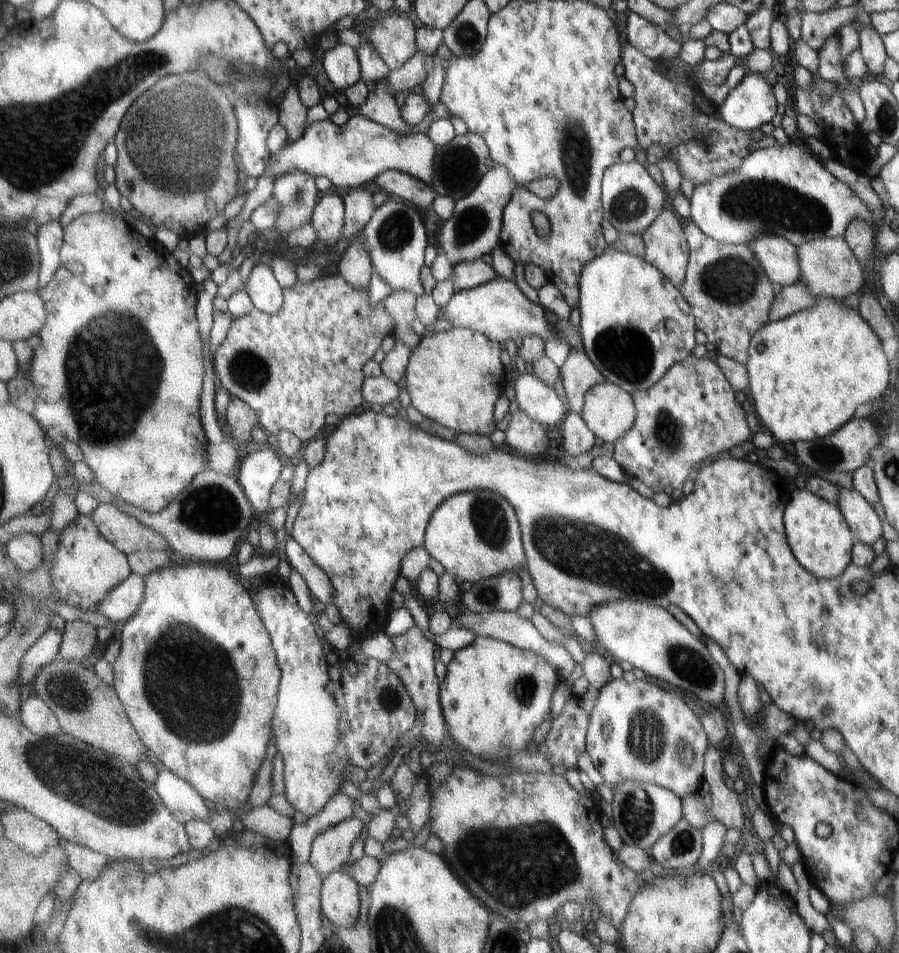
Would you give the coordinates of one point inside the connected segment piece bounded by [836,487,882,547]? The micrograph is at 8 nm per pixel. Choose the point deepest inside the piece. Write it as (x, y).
(863, 523)

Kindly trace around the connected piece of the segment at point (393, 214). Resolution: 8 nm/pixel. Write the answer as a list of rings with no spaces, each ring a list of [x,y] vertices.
[[[392,198],[381,205],[371,222],[364,227],[365,248],[371,253],[374,270],[377,271],[395,291],[413,292],[418,297],[425,294],[421,284],[421,268],[425,266],[425,250],[429,246],[429,230],[423,222],[419,208],[406,201]]]

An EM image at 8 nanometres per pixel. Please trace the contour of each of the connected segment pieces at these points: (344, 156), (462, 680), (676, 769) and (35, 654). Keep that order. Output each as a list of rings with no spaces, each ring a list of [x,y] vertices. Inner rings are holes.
[[[353,113],[352,118],[345,125],[337,125],[331,120],[311,123],[301,140],[293,145],[288,145],[271,155],[271,161],[275,161],[274,172],[269,175],[267,172],[257,181],[257,186],[247,194],[247,200],[239,214],[241,222],[251,218],[253,210],[259,208],[261,204],[267,204],[269,199],[274,197],[274,183],[279,176],[284,173],[302,169],[304,172],[311,173],[315,177],[323,176],[330,179],[335,187],[347,187],[348,190],[357,189],[373,183],[377,176],[389,170],[397,170],[408,173],[410,176],[432,185],[435,177],[435,160],[438,148],[431,141],[427,133],[412,133],[409,135],[399,135],[393,129],[382,126],[377,121],[371,121],[362,115]]]
[[[477,637],[471,646],[456,651],[454,661],[448,664],[446,677],[440,681],[448,736],[459,749],[469,750],[481,760],[495,763],[513,759],[519,763],[522,754],[530,750],[533,734],[539,724],[551,716],[551,700],[561,681],[558,670],[539,653],[491,637]]]
[[[611,679],[599,689],[591,715],[587,751],[605,777],[607,786],[617,786],[625,780],[641,780],[667,788],[681,799],[696,797],[703,782],[707,738],[697,716],[680,694],[663,690],[645,679],[637,679],[631,684],[625,679]],[[682,743],[691,746],[691,768],[687,768],[679,756],[679,748],[683,748],[679,744]]]
[[[49,629],[23,657],[18,682],[21,685],[30,684],[32,686],[39,669],[56,659],[62,644],[63,633],[59,634]]]

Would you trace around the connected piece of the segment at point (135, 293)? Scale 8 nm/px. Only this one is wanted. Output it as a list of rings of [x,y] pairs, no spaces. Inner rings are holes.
[[[109,210],[99,214],[80,216],[68,224],[64,228],[61,256],[62,263],[55,276],[38,291],[42,299],[46,301],[48,310],[46,326],[42,328],[39,334],[40,344],[34,348],[34,357],[31,359],[28,369],[21,368],[19,374],[7,382],[10,402],[36,416],[51,442],[55,442],[60,447],[64,443],[75,443],[81,447],[81,455],[93,472],[94,480],[99,481],[116,497],[145,512],[160,513],[171,506],[179,494],[193,482],[197,474],[209,468],[207,447],[210,440],[203,428],[201,414],[201,393],[204,389],[206,375],[204,367],[204,346],[206,342],[200,333],[196,311],[199,284],[193,281],[187,268],[181,266],[173,254],[156,238],[150,239],[143,236],[141,232],[135,230],[125,221],[121,214]],[[73,260],[84,267],[82,275],[73,274],[69,270],[69,264],[73,264]]]

